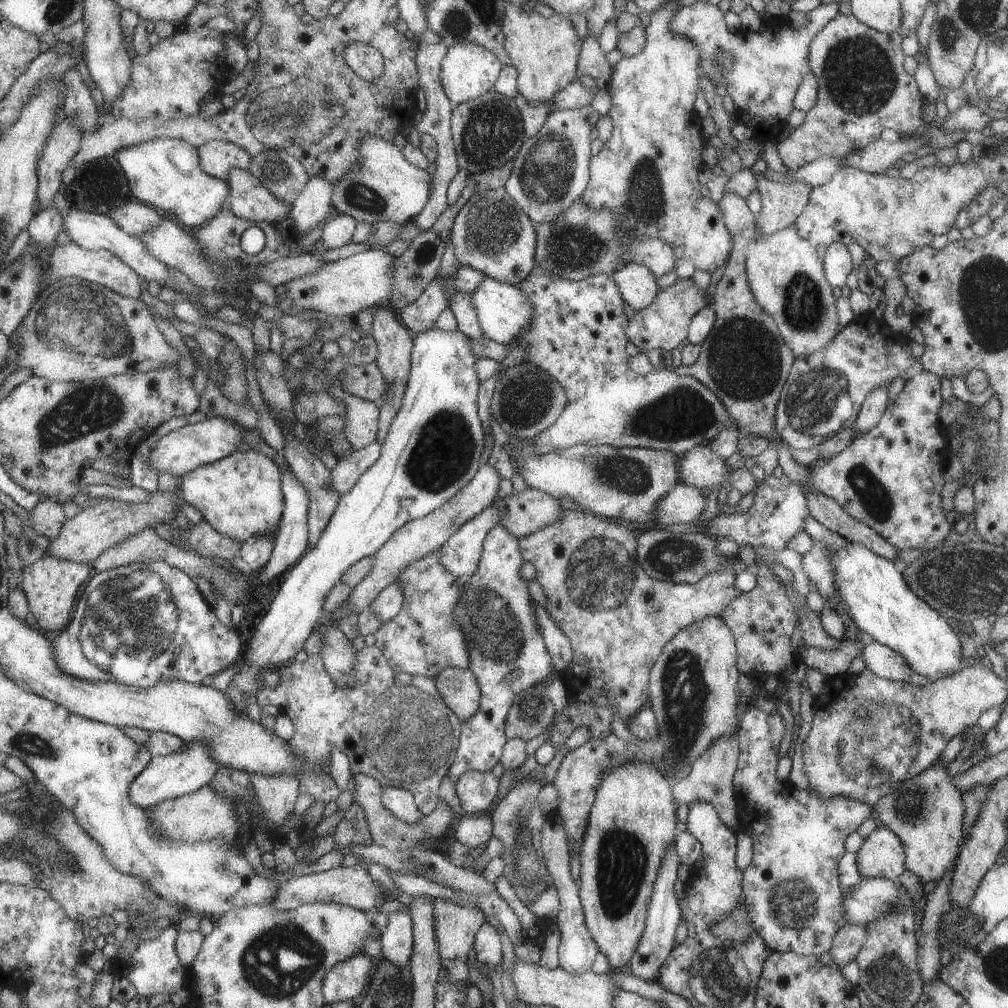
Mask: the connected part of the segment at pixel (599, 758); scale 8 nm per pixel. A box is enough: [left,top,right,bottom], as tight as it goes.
[550,616,737,854]

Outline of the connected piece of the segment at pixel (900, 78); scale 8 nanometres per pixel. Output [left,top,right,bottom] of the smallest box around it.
[775,13,965,175]

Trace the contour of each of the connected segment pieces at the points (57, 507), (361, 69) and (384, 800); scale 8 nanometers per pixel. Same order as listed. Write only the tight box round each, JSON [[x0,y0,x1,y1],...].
[[30,497,68,541],[344,42,383,80],[380,785,423,823]]

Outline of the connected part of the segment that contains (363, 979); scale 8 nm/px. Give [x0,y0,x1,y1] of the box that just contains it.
[323,953,374,1002]

